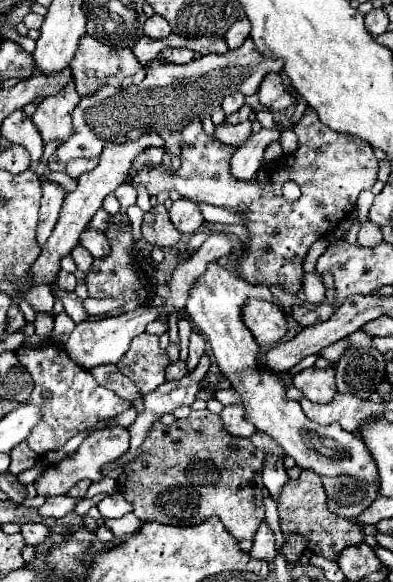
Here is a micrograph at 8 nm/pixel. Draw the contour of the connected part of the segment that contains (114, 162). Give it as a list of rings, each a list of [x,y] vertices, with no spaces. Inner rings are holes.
[[[144,134],[142,138],[134,140],[134,142],[124,142],[124,144],[112,144],[108,142],[106,148],[100,154],[100,162],[98,166],[90,172],[86,172],[78,178],[78,184],[74,192],[70,192],[64,198],[62,210],[60,210],[60,218],[48,238],[48,242],[42,248],[42,254],[36,258],[36,262],[32,264],[32,276],[40,282],[50,282],[52,276],[56,276],[60,272],[60,258],[70,254],[70,250],[78,244],[78,236],[80,232],[88,226],[88,222],[92,220],[94,212],[102,206],[102,200],[112,194],[120,184],[124,184],[128,180],[128,170],[132,166],[132,160],[136,158],[138,152],[142,152],[148,146],[164,146],[164,140],[158,134]]]

